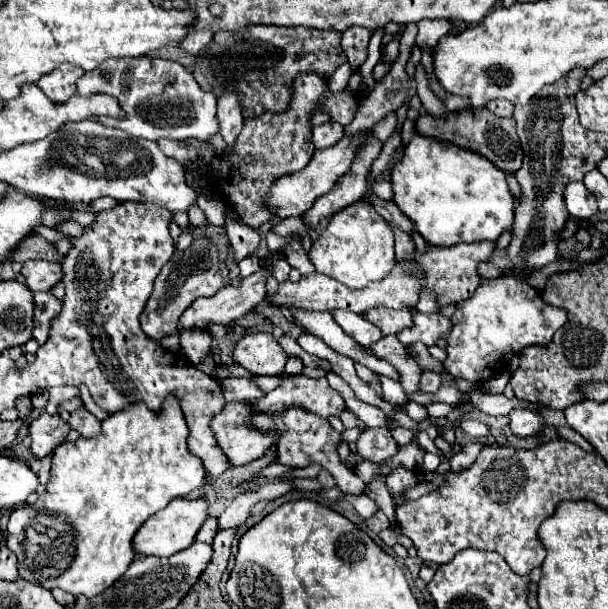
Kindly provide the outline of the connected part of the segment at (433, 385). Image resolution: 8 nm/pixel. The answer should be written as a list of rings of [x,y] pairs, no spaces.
[[[426,370],[420,380],[420,390],[422,392],[436,392],[440,388],[440,374]]]

